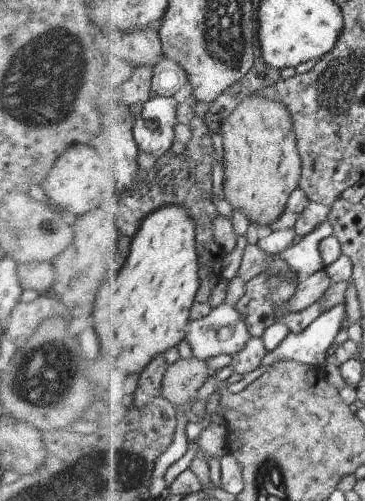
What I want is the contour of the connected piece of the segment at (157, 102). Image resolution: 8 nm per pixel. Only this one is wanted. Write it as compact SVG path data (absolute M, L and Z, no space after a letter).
M153 97L139 109L135 138L139 147L157 159L166 155L176 143L179 105L176 97Z

